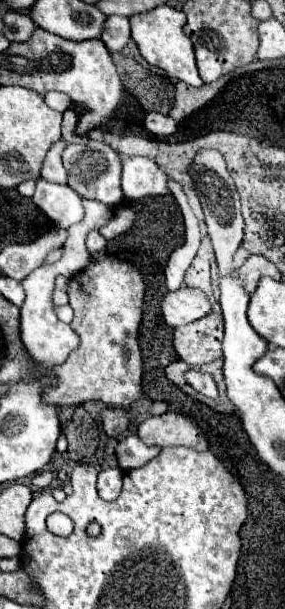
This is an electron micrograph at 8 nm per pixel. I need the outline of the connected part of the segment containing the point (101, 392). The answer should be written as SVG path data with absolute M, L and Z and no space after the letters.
M100 253L90 259L90 265L72 277L70 281L70 307L74 309L72 329L80 335L80 347L74 349L68 359L54 367L56 385L42 385L42 403L54 405L56 409L82 405L86 401L102 401L106 405L130 407L142 395L142 355L138 347L138 327L142 321L142 297L144 297L144 281L136 267L126 261L118 261L112 255Z

